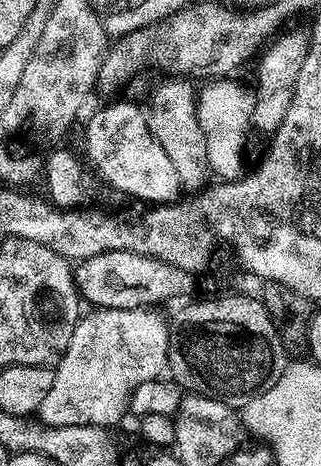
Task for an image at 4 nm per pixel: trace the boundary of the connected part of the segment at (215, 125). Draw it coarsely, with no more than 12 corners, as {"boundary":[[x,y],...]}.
{"boundary":[[232,77],[199,88],[210,171],[237,178],[254,95]]}

